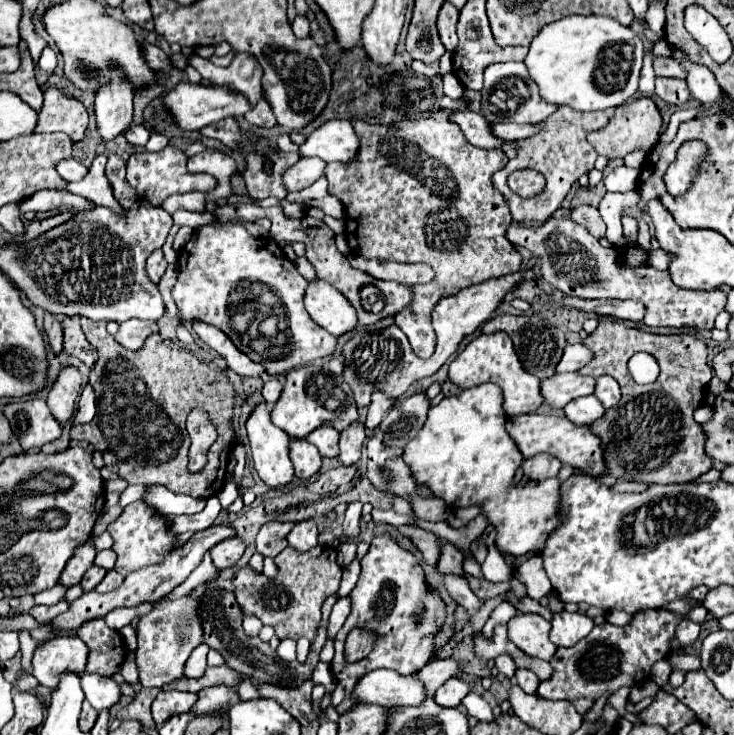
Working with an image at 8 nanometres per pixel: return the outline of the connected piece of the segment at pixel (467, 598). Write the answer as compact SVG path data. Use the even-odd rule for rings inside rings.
M445 576L443 582L445 582L449 594L453 596L453 600L459 602L463 608L467 608L467 610L479 610L481 608L481 600L471 592L471 588L469 588L465 578Z

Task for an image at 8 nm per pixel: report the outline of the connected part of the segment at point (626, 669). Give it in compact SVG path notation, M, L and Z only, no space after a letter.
M645 610L635 614L631 626L619 628L609 622L595 626L583 642L571 648L559 648L551 666L555 666L555 678L539 684L539 698L545 700L575 700L575 698L599 698L605 692L617 692L621 686L635 686L645 682L651 674L651 666L657 660L667 658L671 652L671 638L681 616L667 610Z

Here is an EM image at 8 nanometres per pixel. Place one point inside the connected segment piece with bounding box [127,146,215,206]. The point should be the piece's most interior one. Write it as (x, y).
(155, 175)

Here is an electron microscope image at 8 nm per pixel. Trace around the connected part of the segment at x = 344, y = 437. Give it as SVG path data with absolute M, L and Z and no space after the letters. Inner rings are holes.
M355 422L355 426L349 426L347 430L341 432L341 442L339 442L341 454L339 454L339 460L345 466L353 466L353 464L359 462L363 440L365 440L365 426L361 422Z

